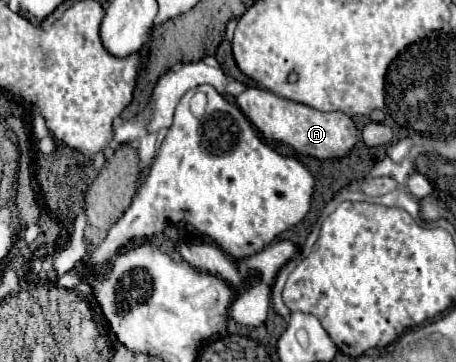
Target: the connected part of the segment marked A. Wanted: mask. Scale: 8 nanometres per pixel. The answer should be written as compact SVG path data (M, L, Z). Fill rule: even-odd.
M246 88L236 98L236 104L266 142L282 142L286 146L292 146L298 154L306 158L316 158L316 160L342 158L358 142L358 130L356 124L350 120L350 116L338 112L310 110L308 106L280 98L270 90Z

